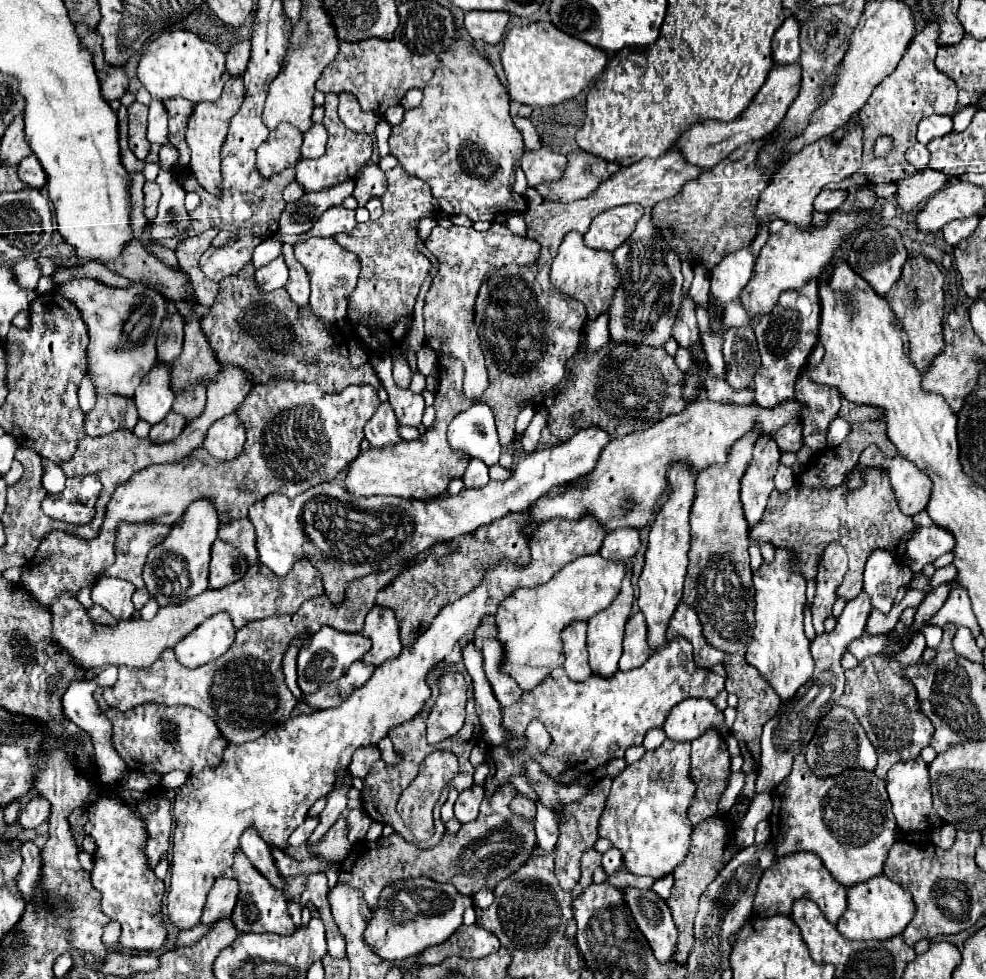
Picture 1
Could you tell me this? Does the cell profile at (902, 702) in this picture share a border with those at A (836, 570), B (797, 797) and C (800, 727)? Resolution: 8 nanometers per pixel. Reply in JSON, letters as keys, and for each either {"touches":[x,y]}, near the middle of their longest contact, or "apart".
{"A":"apart","B":{"touches":[878,776]},"C":{"touches":[843,687]}}

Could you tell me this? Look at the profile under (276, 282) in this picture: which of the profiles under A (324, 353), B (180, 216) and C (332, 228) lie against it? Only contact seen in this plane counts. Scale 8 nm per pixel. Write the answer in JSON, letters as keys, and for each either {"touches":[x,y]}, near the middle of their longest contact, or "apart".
{"A":{"touches":[261,287]},"B":"apart","C":"apart"}

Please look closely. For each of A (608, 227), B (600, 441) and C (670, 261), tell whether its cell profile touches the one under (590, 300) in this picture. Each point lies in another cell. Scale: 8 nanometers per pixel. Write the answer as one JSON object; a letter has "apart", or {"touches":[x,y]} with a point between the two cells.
{"A":{"touches":[594,248]},"B":"apart","C":{"touches":[616,284]}}

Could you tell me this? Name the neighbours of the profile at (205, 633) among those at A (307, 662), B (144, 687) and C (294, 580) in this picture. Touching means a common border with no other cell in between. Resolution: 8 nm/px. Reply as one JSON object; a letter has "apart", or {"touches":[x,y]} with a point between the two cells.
{"A":"apart","B":{"touches":[204,663]},"C":{"touches":[207,619]}}

